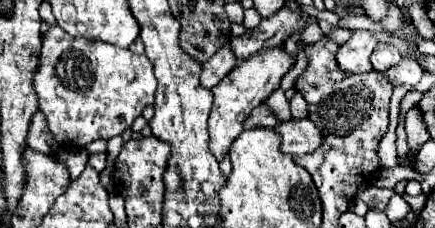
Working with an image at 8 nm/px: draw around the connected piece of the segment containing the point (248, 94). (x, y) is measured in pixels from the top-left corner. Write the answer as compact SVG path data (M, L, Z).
M274 49L274 51L260 51L254 55L254 59L248 59L246 63L236 65L214 89L214 107L210 113L210 131L212 131L212 151L216 151L216 157L222 159L222 155L228 151L232 141L238 133L242 133L242 121L248 117L248 113L258 107L274 89L280 87L280 79L292 65L292 57L288 57L286 51Z

